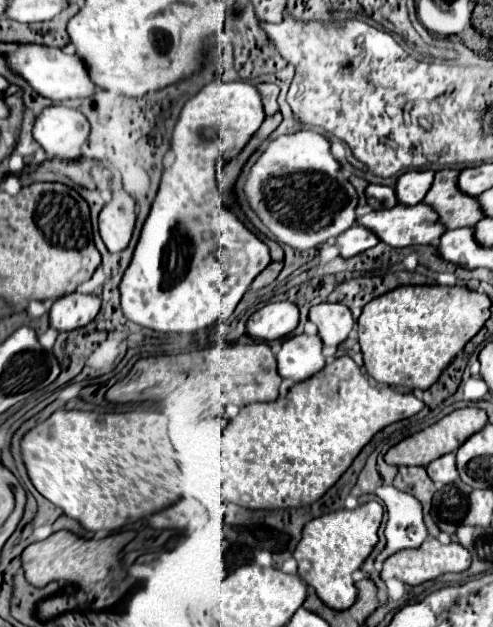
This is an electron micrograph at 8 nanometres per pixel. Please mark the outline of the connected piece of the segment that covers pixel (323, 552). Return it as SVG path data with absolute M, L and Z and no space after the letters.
M366 502L356 510L336 510L310 520L302 530L302 540L294 550L298 576L314 586L318 598L332 610L348 610L356 602L352 574L362 566L378 544L378 528L384 508L378 502Z

